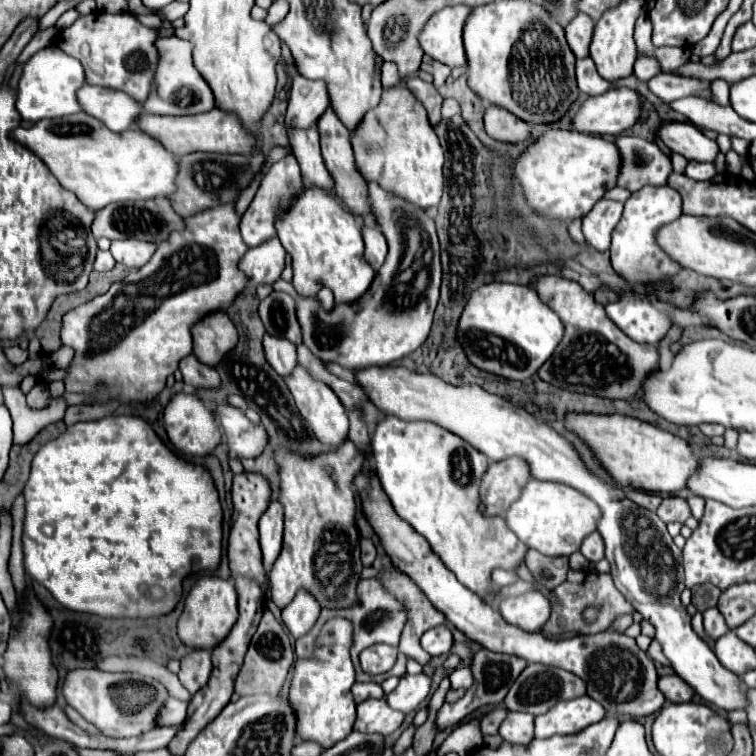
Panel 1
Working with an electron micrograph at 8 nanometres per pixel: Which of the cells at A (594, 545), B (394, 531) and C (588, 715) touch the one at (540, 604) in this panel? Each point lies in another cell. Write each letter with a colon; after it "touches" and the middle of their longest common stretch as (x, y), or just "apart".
A: apart
B: touches (512, 624)
C: apart

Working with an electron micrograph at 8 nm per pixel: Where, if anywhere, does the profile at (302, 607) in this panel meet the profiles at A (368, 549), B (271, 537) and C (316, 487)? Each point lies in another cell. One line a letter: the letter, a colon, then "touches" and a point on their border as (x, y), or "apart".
A: apart
B: apart
C: touches (309, 596)

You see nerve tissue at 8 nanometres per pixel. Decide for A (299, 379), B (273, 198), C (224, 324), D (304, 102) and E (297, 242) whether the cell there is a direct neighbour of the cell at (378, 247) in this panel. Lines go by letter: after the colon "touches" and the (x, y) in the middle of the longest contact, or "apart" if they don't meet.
A: apart
B: apart
C: apart
D: apart
E: touches (363, 250)

